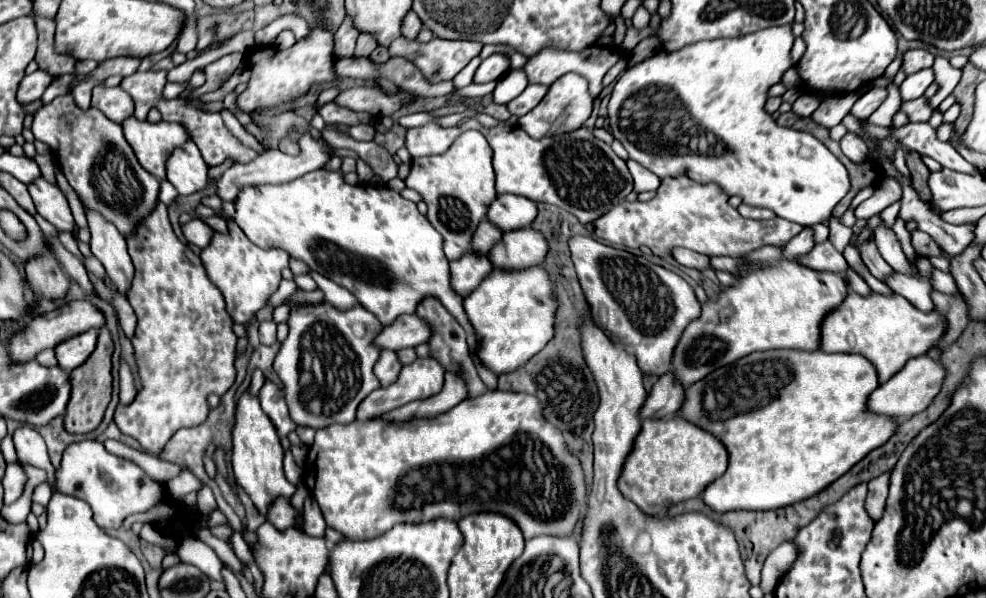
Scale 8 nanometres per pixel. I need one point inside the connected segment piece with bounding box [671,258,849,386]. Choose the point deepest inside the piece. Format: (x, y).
(782, 306)

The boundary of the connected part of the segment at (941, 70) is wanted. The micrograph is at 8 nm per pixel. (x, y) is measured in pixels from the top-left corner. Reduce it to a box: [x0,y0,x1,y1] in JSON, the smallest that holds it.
[927,56,961,108]

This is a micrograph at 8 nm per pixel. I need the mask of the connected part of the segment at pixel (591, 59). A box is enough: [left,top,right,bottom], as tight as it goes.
[523,44,621,98]

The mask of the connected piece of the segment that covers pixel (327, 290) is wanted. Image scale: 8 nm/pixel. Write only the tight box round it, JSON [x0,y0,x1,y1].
[309,272,359,310]

